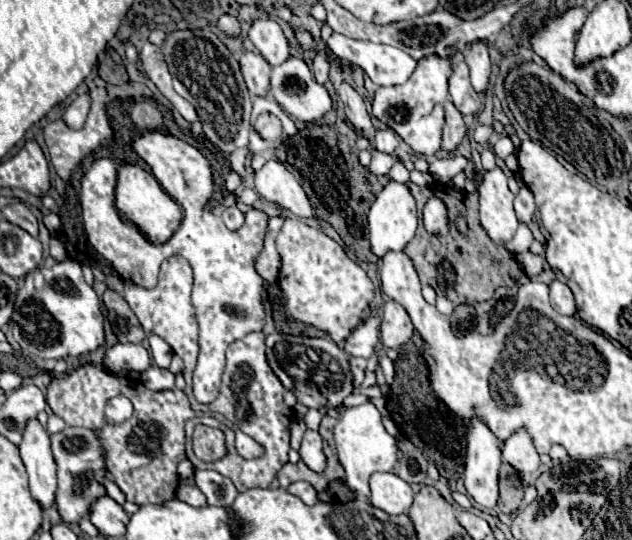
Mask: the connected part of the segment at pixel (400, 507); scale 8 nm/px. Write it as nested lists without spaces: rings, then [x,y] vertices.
[[[383,472],[371,476],[371,504],[389,516],[407,514],[413,502],[411,486],[397,474]]]

